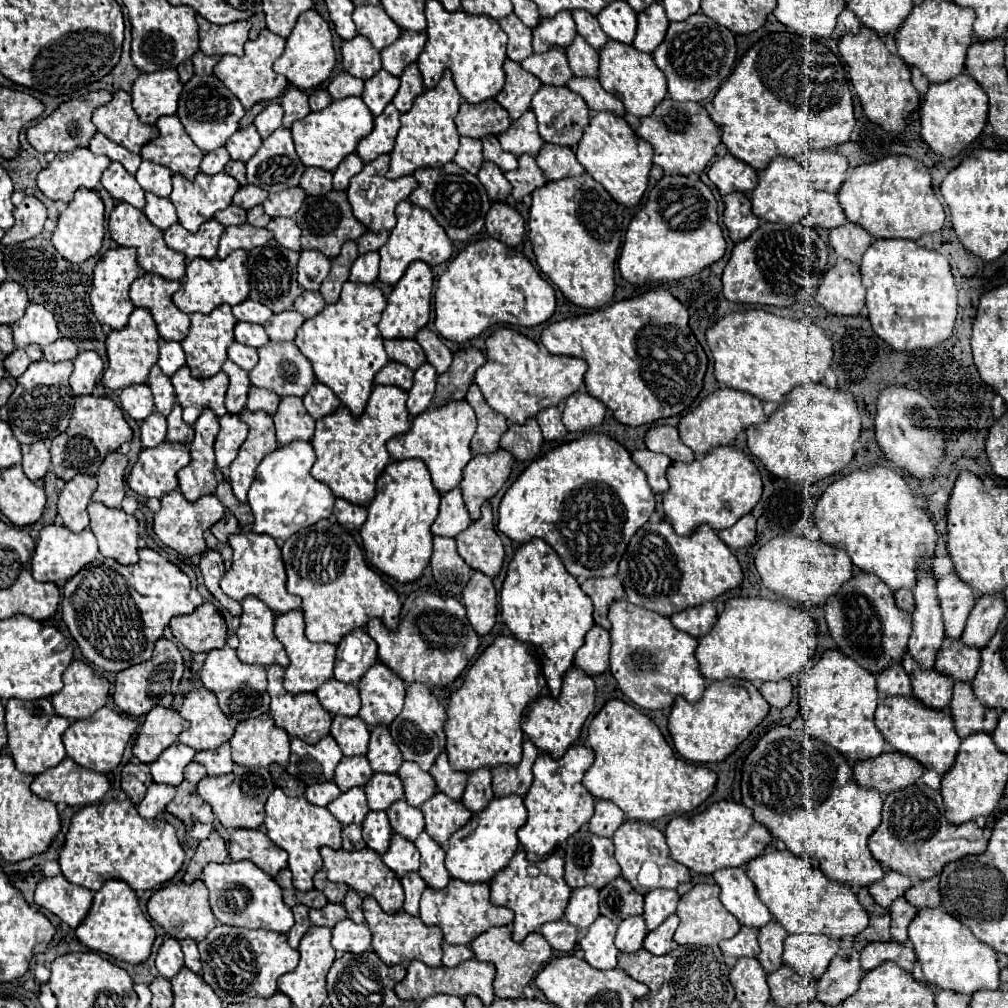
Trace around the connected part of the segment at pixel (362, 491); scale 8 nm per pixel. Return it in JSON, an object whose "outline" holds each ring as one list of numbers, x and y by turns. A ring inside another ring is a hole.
{"outline":[[375,384,371,398,361,416,353,416,347,406,339,406,329,418,319,418,317,430,313,434,313,448,317,452,317,462,311,474,325,482,337,498,345,498,353,504,367,506,375,496,375,480,389,464,389,452,385,448,387,440,405,434,411,426,411,416,407,412,407,392,395,386]]}

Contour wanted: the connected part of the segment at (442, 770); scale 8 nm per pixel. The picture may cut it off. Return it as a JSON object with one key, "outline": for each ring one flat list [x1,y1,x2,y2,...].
{"outline":[[441,752,441,756,437,756,437,762,431,766,429,772,435,778,439,792,447,794,453,800,461,800,469,776,467,774,453,772,451,766,449,766,449,760,447,760,447,754,445,752]]}

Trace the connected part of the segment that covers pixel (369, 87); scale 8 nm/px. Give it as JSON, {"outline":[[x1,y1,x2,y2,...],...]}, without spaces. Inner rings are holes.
{"outline":[[379,70,373,78,365,80,361,98,369,106,373,116,379,116,383,108,393,100,397,90,399,90,399,78,389,74,387,70]]}

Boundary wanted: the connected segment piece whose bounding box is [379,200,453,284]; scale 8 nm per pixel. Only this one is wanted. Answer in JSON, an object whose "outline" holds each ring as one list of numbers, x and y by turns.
{"outline":[[403,200,397,204,397,226,389,232,387,244,379,248,379,254,381,254,379,280,387,284,397,284,413,260,423,260,429,266,435,266,449,260,451,252,453,252,453,244,445,234,445,230,437,226,437,220,427,210,421,210,409,204,407,200]]}

